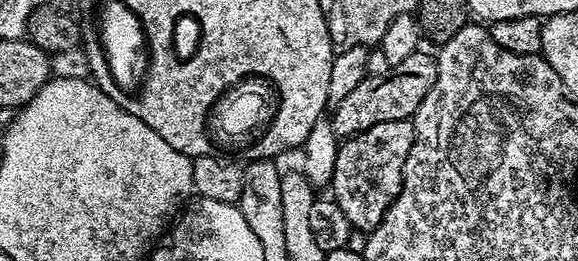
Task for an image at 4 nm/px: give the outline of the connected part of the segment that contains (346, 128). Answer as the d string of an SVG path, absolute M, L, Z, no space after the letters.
M417 51L410 59L402 59L402 63L391 66L388 74L379 81L375 75L369 75L346 95L346 99L335 102L336 111L330 115L332 130L337 138L347 139L355 133L374 127L374 123L390 123L391 121L407 121L415 118L422 99L434 87L436 82L436 57L433 54Z

